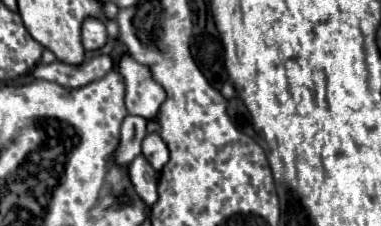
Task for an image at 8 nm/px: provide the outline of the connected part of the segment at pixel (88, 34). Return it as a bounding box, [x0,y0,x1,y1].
[81,17,107,51]

